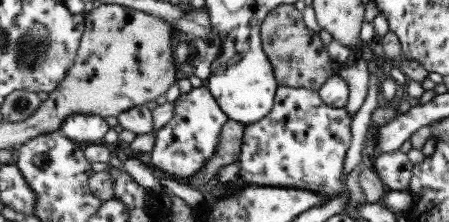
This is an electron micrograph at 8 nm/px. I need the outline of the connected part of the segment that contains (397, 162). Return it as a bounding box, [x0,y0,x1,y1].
[375,150,413,190]

